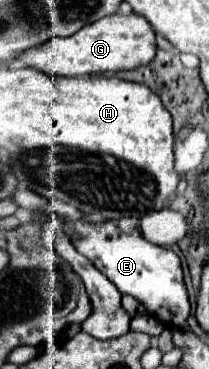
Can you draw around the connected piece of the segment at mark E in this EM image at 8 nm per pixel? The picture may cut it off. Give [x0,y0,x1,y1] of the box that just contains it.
[40,218,190,328]

